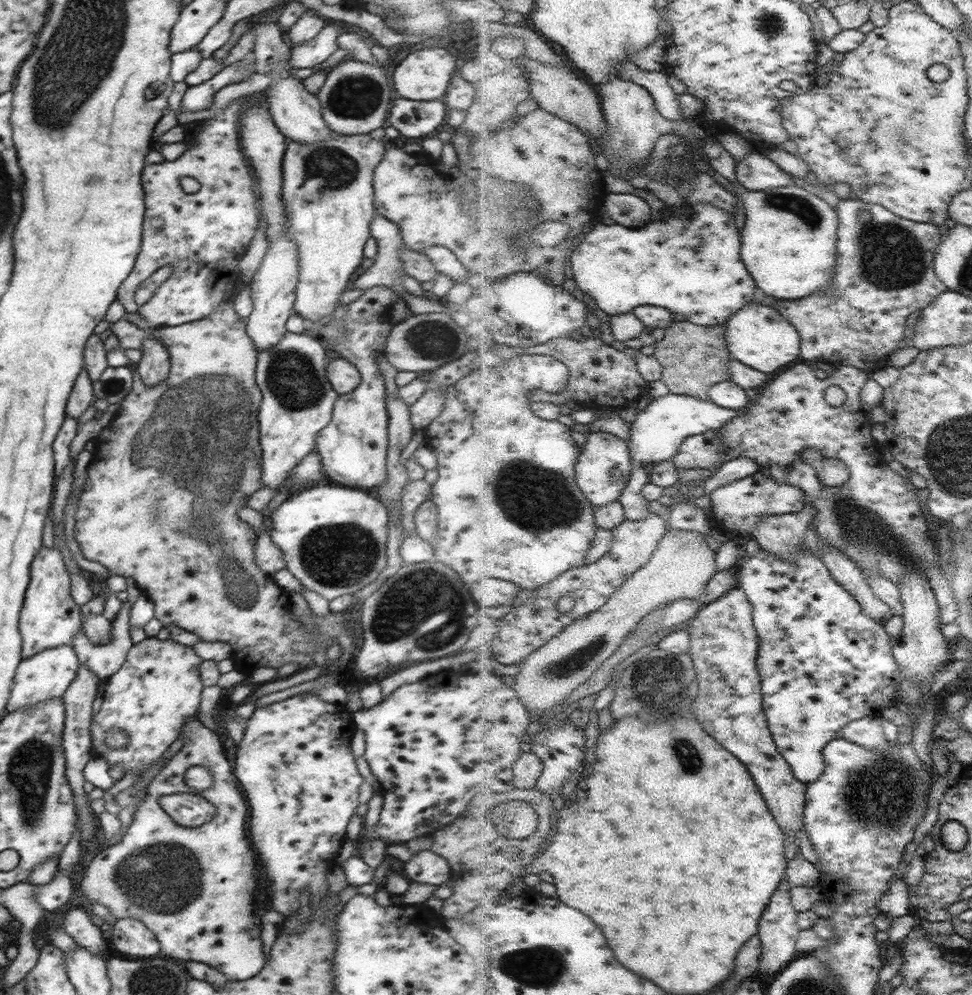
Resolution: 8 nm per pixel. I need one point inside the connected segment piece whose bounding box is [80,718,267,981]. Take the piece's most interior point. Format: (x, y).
(192, 887)

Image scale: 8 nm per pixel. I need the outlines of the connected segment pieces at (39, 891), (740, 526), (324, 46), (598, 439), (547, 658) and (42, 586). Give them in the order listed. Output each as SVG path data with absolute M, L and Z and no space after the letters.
M57 870L54 880L46 886L36 884L36 899L44 909L50 912L60 910L64 906L70 894L72 894L72 877L70 871Z
M757 470L753 475L716 489L712 494L712 501L713 518L724 522L728 530L754 533L760 526L762 516L783 516L803 512L809 504L809 497L803 487L784 483Z
M326 21L325 26L313 40L291 48L290 66L300 69L322 64L339 47L337 39L342 31L344 26L341 23Z
M590 432L578 461L578 484L597 507L621 500L634 474L633 452L629 442L611 432Z
M681 530L669 532L661 542L650 564L622 584L613 598L597 611L580 617L568 625L546 646L530 655L514 670L518 694L536 717L541 712L554 710L566 701L579 686L586 684L600 667L616 654L624 640L644 616L662 604L683 598L702 599L708 592L710 581L718 574L718 552L708 546L700 532Z
M42 546L32 560L30 582L20 611L18 630L22 636L22 659L30 658L46 648L72 645L72 638L83 632L80 610L81 606L72 599L70 574L66 570L62 554L58 548Z

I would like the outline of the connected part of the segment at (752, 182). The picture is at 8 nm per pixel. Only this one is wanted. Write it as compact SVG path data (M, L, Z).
M758 152L749 154L748 158L744 158L744 160L737 160L735 165L735 174L739 183L753 191L792 185L795 184L793 179L798 178L782 170L782 168L780 168L774 160L768 158L768 156L764 156L764 154Z

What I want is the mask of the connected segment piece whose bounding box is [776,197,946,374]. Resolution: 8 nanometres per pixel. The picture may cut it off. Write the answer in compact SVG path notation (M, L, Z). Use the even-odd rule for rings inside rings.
M857 197L842 199L837 210L842 220L842 230L840 230L840 246L838 248L837 255L838 275L834 278L832 296L830 296L830 294L826 294L826 292L818 292L818 294L808 296L807 298L780 300L780 302L776 302L776 308L778 308L778 310L782 310L786 316L790 316L790 320L794 320L794 324L798 326L798 330L800 330L801 337L804 342L804 344L802 344L803 360L809 363L812 361L825 361L838 368L852 366L873 374L879 368L890 366L890 354L904 346L906 340L906 328L908 328L911 321L915 319L915 312L929 307L929 305L937 299L938 294L942 295L946 292L946 284L937 276L936 273L936 251L938 244L941 244L940 232L938 232L938 228L936 228L934 224L918 222L898 216L896 212L892 212L892 210L886 208L883 204L864 202L864 200ZM862 212L870 212L870 214L872 214L872 219L870 219L869 222L862 222Z

